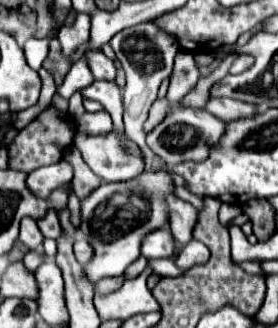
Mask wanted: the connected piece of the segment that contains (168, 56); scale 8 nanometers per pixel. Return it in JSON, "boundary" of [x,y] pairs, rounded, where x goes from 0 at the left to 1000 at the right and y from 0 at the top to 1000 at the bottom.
{"boundary":[[[518,67],[496,79],[475,79],[460,91],[424,98],[403,122],[396,122],[403,152],[417,159],[417,177],[432,183],[446,220],[453,220],[453,268],[446,268],[446,384],[453,384],[453,415],[475,421],[496,451],[518,463],[532,506],[554,506],[554,470],[540,463],[540,451],[518,433],[518,402],[511,402],[511,378],[532,354],[532,335],[547,323],[547,311],[561,305],[561,280],[583,256],[590,238],[612,232],[619,220],[619,195],[626,195],[626,171],[647,152],[633,116],[576,98],[554,73]]]}

